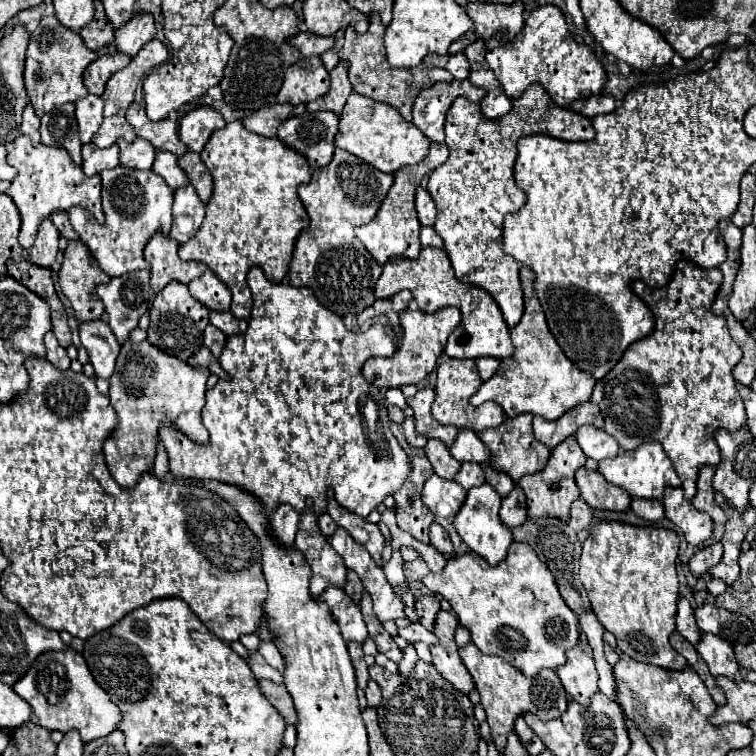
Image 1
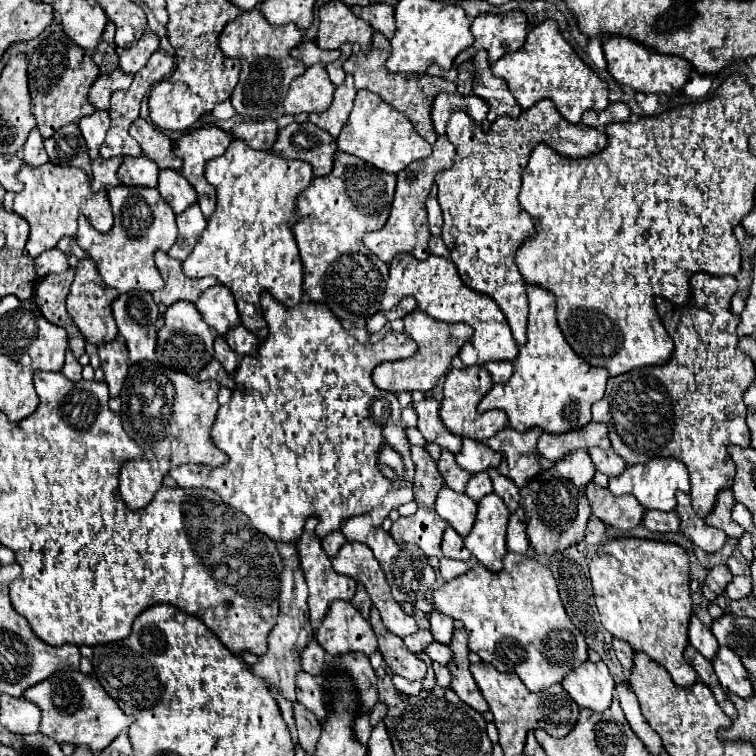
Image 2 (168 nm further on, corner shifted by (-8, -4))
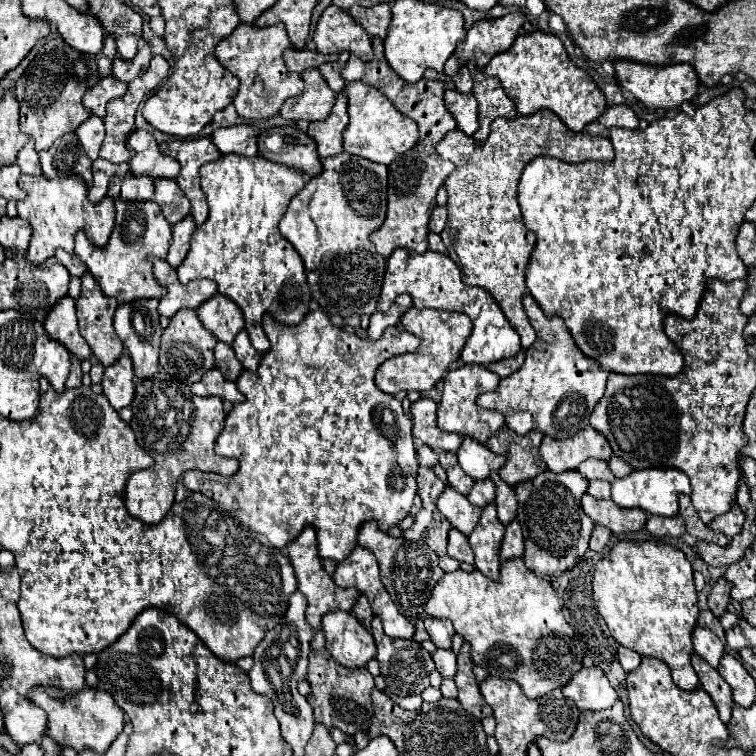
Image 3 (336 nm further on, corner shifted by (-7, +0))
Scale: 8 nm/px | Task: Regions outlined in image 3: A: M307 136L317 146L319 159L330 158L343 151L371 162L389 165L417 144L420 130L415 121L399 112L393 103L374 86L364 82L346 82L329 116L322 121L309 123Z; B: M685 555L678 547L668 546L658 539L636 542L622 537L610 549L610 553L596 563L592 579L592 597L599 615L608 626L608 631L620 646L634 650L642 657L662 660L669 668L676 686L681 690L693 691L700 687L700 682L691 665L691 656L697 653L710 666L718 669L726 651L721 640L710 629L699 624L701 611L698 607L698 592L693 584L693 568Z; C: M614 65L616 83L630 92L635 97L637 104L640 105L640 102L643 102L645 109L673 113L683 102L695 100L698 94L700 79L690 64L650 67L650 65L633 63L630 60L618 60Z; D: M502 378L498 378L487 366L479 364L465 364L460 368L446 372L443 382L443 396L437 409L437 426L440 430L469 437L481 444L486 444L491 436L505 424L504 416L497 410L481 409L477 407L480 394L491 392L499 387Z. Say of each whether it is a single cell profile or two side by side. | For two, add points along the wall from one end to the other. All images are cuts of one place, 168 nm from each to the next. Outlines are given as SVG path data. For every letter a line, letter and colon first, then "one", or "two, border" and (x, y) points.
A: two, border (342, 91), (345, 97), (348, 117), (342, 132), (344, 150)
B: two, border (699, 624), (691, 632), (691, 643), (694, 652)
C: one
D: one

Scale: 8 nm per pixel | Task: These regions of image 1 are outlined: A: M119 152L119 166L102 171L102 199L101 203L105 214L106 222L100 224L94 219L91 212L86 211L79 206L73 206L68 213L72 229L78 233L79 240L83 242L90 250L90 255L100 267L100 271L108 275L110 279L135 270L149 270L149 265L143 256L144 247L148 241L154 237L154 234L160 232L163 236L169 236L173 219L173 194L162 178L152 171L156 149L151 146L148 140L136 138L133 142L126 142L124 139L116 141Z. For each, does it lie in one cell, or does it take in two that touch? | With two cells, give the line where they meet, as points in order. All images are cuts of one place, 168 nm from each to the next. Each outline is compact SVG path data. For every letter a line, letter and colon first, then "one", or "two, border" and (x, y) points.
A: two, border (119, 165), (134, 169), (151, 169)

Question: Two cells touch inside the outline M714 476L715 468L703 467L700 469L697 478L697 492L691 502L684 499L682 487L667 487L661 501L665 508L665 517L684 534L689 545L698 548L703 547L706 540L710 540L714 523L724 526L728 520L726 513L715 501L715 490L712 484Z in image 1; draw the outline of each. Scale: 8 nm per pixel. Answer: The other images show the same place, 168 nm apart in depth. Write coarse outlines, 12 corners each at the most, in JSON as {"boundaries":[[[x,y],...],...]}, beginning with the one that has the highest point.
{"boundaries":[[[703,467],[697,478],[694,509],[724,526],[728,518],[715,501],[715,468]],[[667,487],[665,517],[701,548],[714,522],[684,499],[682,487]]]}

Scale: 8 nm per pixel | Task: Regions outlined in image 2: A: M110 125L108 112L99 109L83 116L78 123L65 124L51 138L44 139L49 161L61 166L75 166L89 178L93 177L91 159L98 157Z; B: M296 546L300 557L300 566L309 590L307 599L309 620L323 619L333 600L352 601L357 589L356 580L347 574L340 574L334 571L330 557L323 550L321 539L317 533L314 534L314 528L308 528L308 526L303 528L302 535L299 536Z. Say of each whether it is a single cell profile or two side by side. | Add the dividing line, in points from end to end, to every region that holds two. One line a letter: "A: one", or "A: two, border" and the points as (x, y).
A: two, border (78, 123), (77, 125), (87, 148), (87, 154), (91, 158)
B: one

